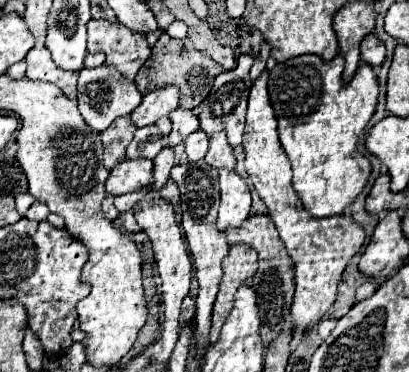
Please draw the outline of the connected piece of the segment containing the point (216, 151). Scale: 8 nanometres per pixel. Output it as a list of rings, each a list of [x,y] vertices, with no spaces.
[[[217,132],[209,138],[209,152],[205,156],[205,162],[213,168],[227,168],[233,170],[235,168],[235,156],[233,156],[233,148],[229,146],[225,132]]]

